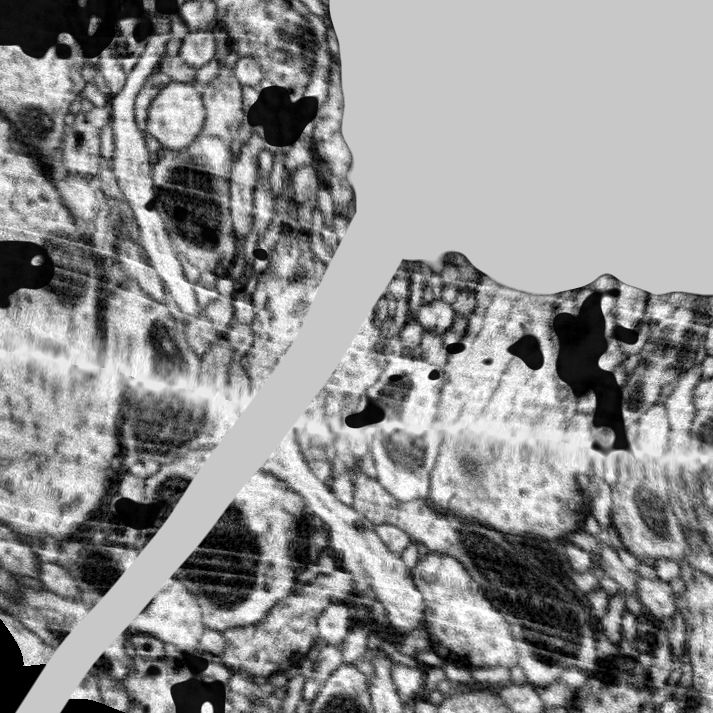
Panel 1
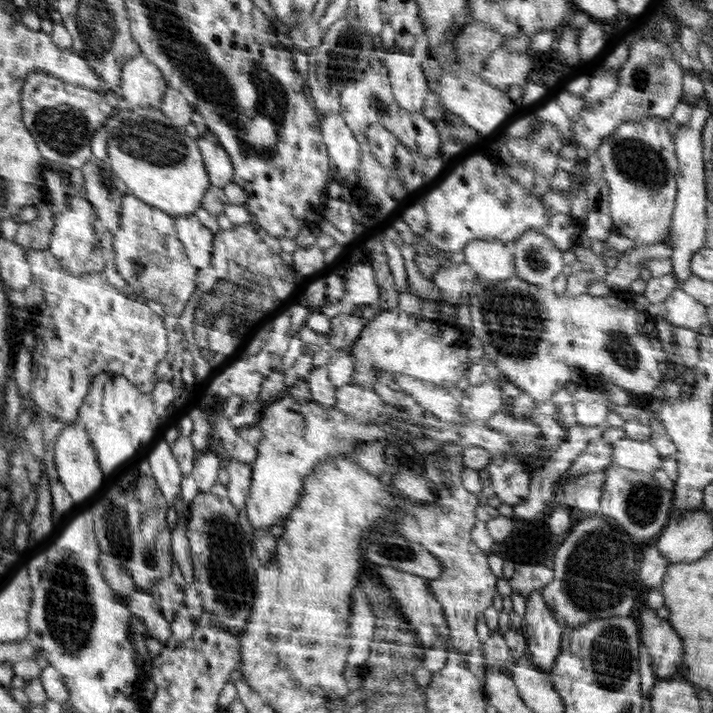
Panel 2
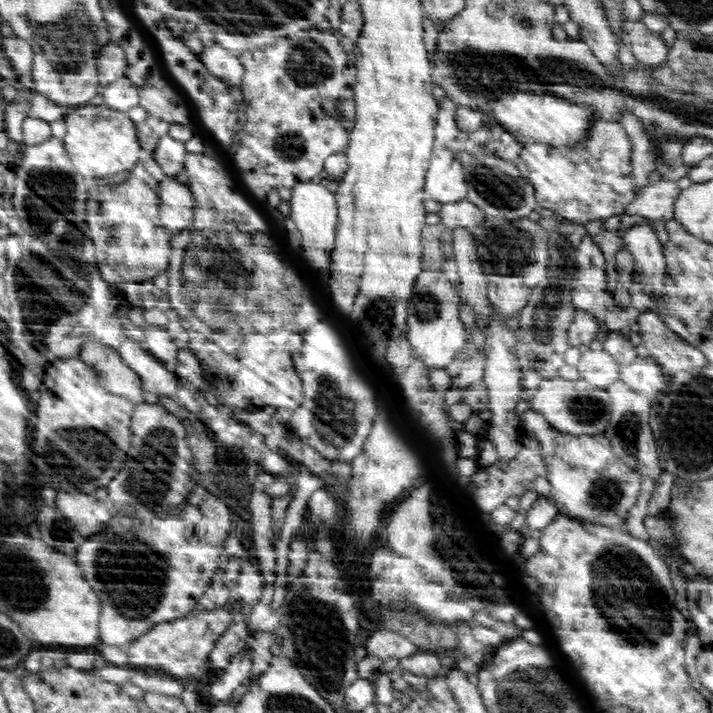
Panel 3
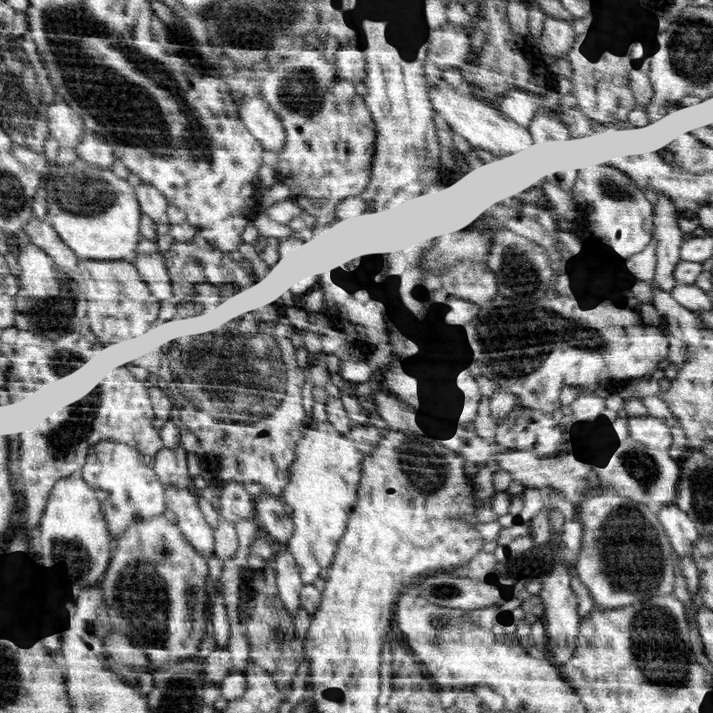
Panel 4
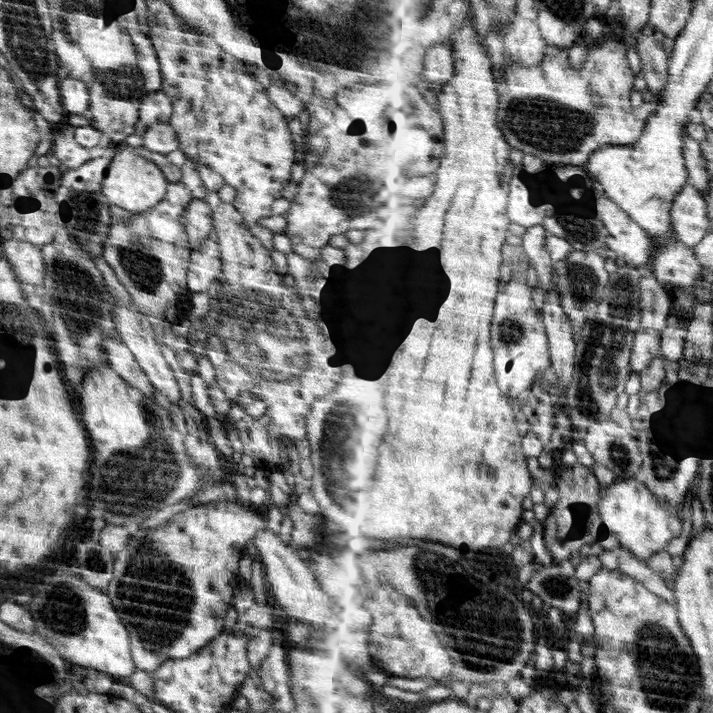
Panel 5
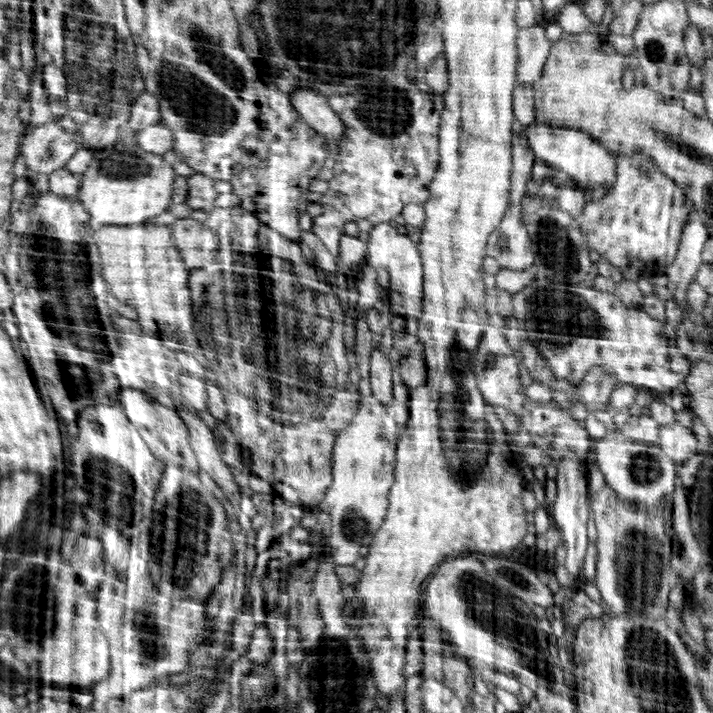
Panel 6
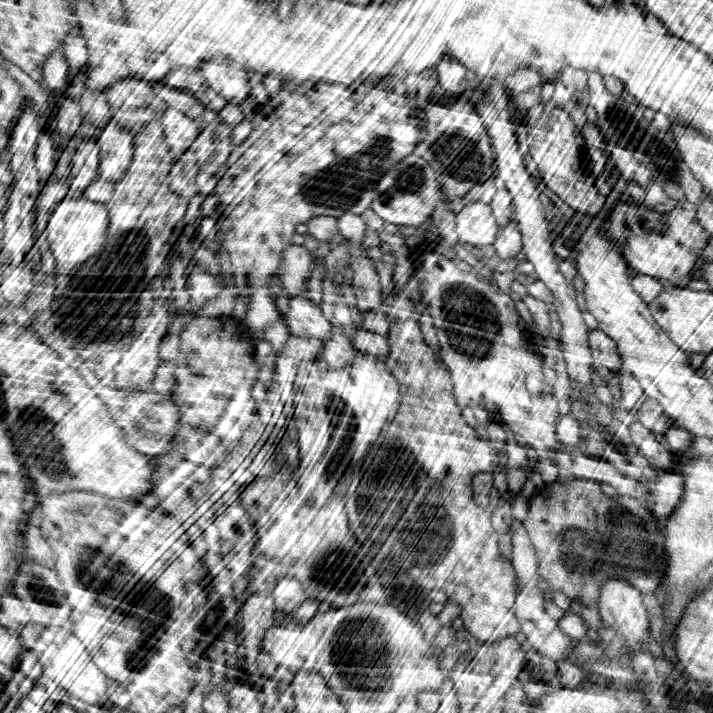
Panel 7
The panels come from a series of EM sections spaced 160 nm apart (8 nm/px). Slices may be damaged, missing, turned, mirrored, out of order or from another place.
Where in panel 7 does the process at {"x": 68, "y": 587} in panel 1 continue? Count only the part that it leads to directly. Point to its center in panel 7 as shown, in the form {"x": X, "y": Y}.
{"x": 4, "y": 648}

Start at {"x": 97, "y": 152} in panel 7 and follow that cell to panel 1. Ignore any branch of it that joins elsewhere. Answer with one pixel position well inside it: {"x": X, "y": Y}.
{"x": 155, "y": 83}

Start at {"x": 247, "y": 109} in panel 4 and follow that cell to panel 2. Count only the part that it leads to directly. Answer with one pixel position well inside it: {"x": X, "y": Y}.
{"x": 345, "y": 152}

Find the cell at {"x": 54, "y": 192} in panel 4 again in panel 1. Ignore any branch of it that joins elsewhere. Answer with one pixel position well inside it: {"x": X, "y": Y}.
{"x": 177, "y": 115}

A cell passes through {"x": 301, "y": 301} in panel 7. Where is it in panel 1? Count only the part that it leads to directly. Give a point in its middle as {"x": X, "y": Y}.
{"x": 437, "y": 317}

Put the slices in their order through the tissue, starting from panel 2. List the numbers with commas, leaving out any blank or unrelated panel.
2, 4, 6, 3, 5, 1, 7

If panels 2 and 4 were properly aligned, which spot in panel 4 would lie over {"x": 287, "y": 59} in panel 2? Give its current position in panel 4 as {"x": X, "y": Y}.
{"x": 205, "y": 66}

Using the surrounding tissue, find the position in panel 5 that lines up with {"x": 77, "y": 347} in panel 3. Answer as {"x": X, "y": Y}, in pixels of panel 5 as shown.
{"x": 120, "y": 380}

